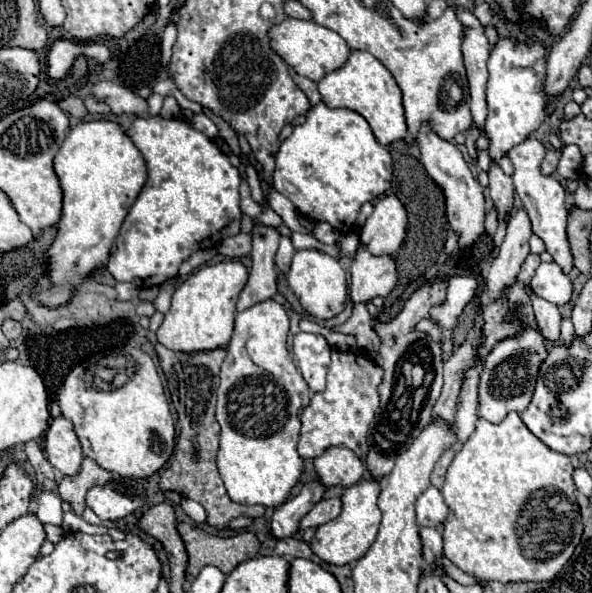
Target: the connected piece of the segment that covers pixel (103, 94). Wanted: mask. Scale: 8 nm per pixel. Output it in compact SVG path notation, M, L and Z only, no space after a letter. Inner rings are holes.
M101 81L97 85L93 85L91 95L99 101L111 107L111 111L115 115L119 113L135 113L135 115L147 115L149 105L145 99L137 97L133 91L129 91L123 85L111 83L111 81Z

